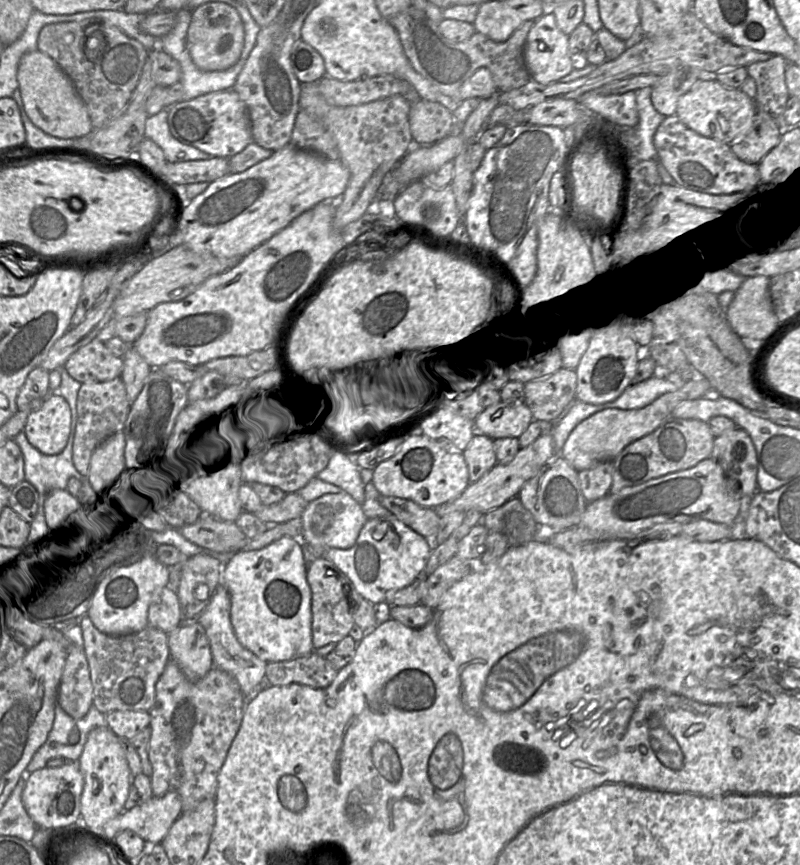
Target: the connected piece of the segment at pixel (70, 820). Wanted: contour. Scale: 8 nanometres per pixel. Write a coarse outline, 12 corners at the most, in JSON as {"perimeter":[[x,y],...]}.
{"perimeter":[[77,762],[26,773],[22,803],[36,827],[79,822]]}

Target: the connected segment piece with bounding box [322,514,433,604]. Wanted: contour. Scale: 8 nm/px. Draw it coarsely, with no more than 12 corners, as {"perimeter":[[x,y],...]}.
{"perimeter":[[392,514],[322,556],[377,604],[422,578],[429,540]]}

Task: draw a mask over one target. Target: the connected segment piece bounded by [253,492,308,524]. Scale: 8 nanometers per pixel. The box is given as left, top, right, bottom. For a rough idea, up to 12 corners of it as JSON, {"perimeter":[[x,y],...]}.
{"perimeter":[[292,492],[253,514],[266,524],[300,518],[308,502]]}

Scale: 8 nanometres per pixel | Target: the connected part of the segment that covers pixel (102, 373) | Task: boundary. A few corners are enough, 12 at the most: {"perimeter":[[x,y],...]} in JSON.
{"perimeter":[[94,338],[63,367],[80,383],[120,377],[123,358]]}

